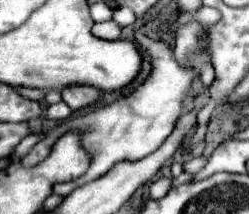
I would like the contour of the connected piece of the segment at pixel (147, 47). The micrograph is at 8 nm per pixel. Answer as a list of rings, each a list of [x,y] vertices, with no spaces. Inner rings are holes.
[[[136,35],[136,41],[152,57],[150,77],[130,97],[122,97],[118,101],[112,101],[112,103],[108,103],[104,107],[98,107],[98,109],[90,111],[88,115],[70,117],[62,125],[54,127],[52,131],[48,131],[48,137],[44,141],[40,141],[38,145],[34,145],[32,151],[24,157],[26,165],[36,165],[48,155],[52,143],[58,137],[62,137],[68,131],[80,131],[82,133],[80,141],[82,141],[82,147],[90,155],[90,167],[82,177],[78,177],[78,179],[74,179],[70,183],[56,185],[54,187],[56,195],[66,197],[76,187],[80,187],[84,183],[90,183],[94,179],[100,179],[104,173],[108,173],[120,161],[138,161],[138,159],[150,155],[150,153],[154,153],[164,143],[164,139],[174,131],[176,119],[184,111],[192,109],[192,103],[186,109],[182,107],[182,103],[186,101],[188,91],[192,91],[192,79],[198,75],[198,69],[178,67],[170,45],[166,45],[162,41],[152,41],[152,39],[148,39],[144,35]]]

